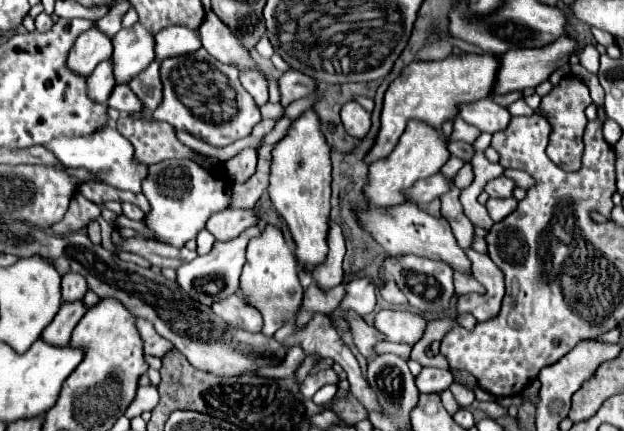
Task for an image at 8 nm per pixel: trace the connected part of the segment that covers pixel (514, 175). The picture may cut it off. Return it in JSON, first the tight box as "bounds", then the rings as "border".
{"bounds":[505,169,533,189],"border":[[[505,169],[505,175],[509,177],[509,179],[513,179],[515,183],[517,183],[517,187],[521,187],[521,189],[529,189],[529,187],[533,187],[533,179],[531,179],[531,175],[529,173],[525,173],[525,171],[519,171],[519,169]]]}

